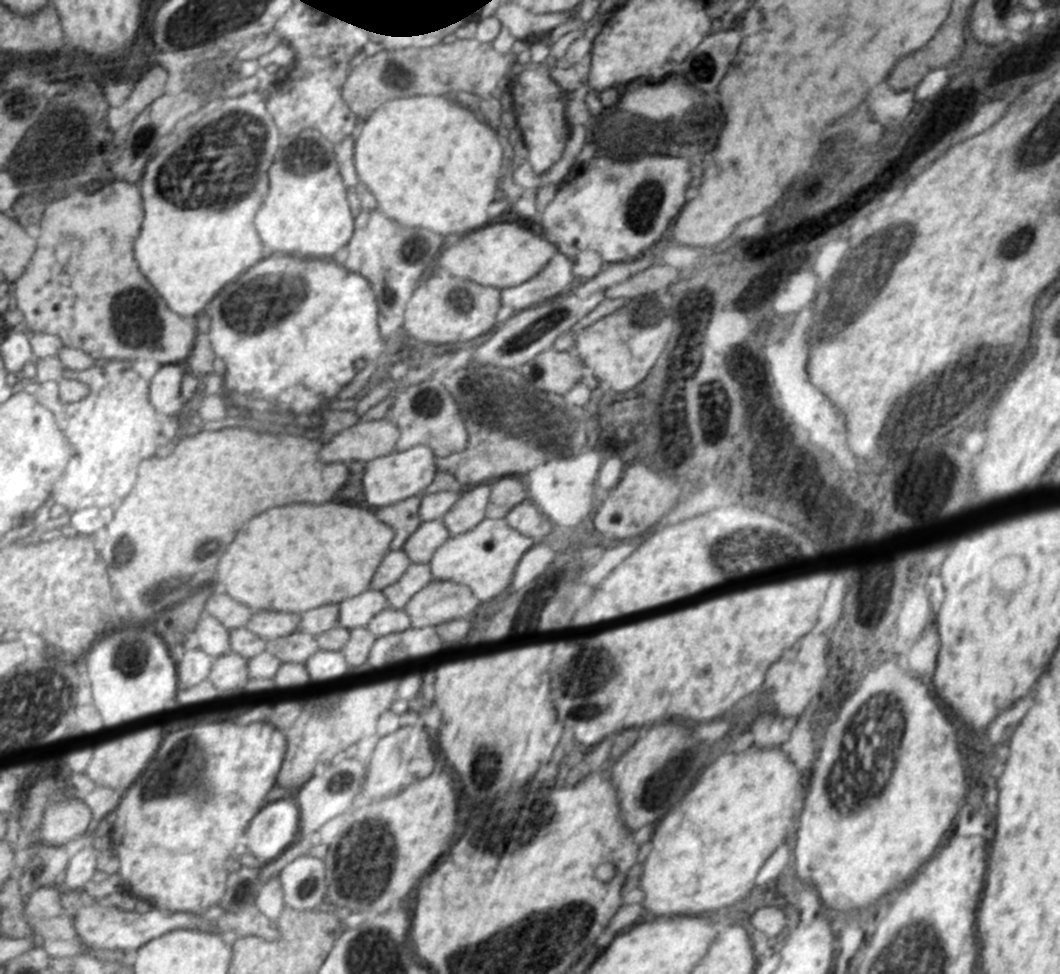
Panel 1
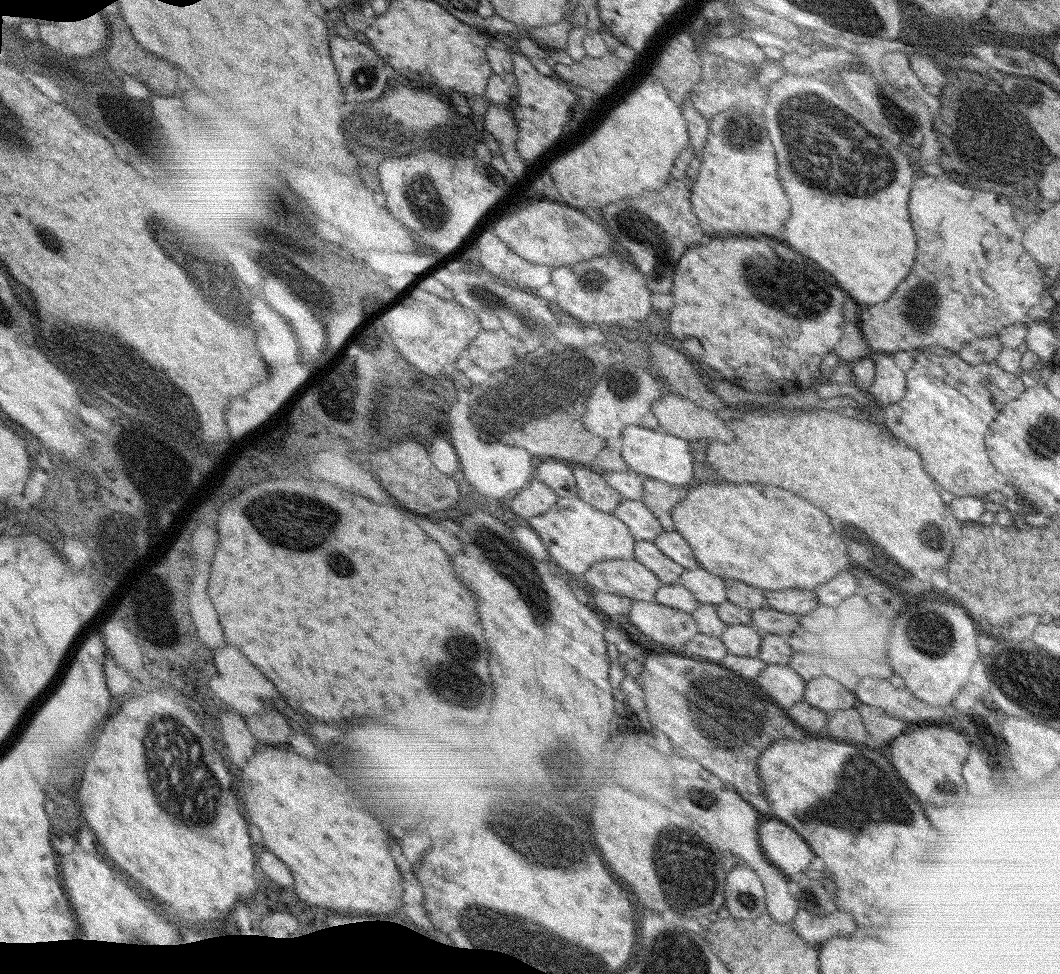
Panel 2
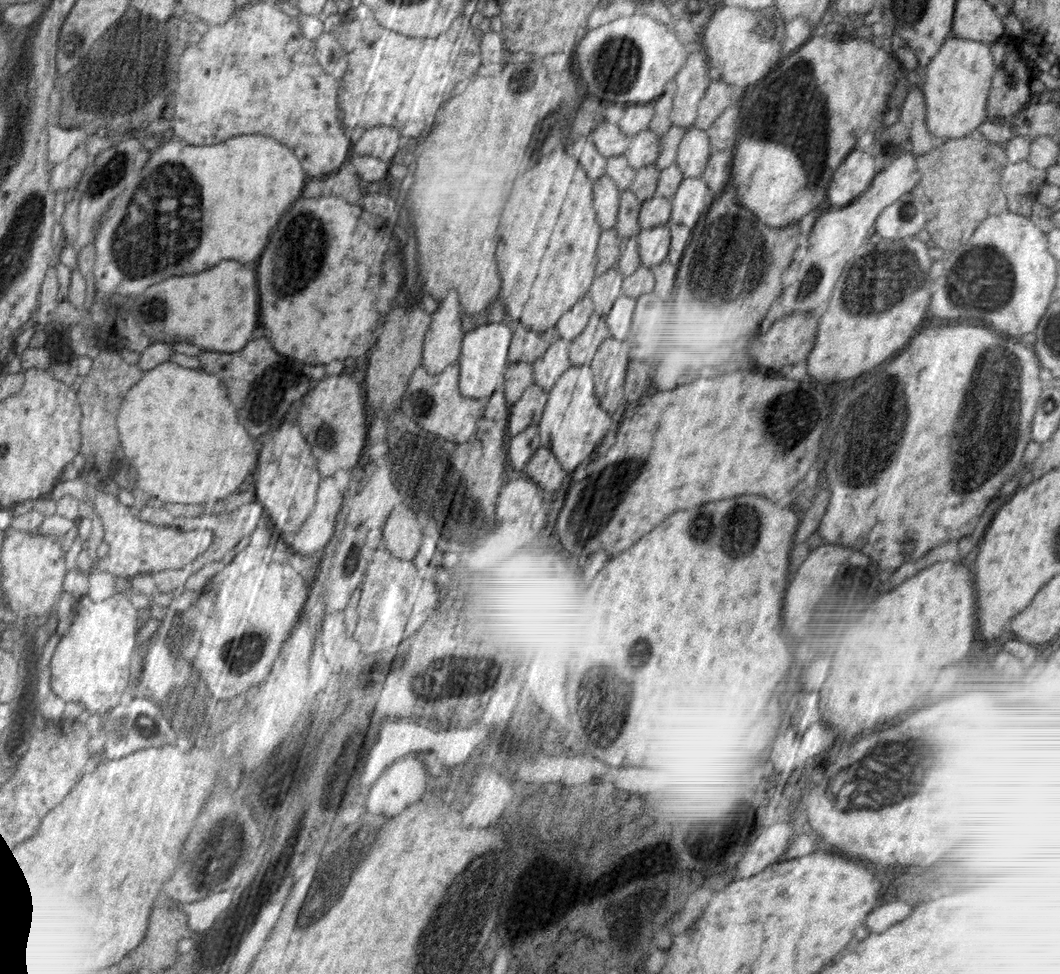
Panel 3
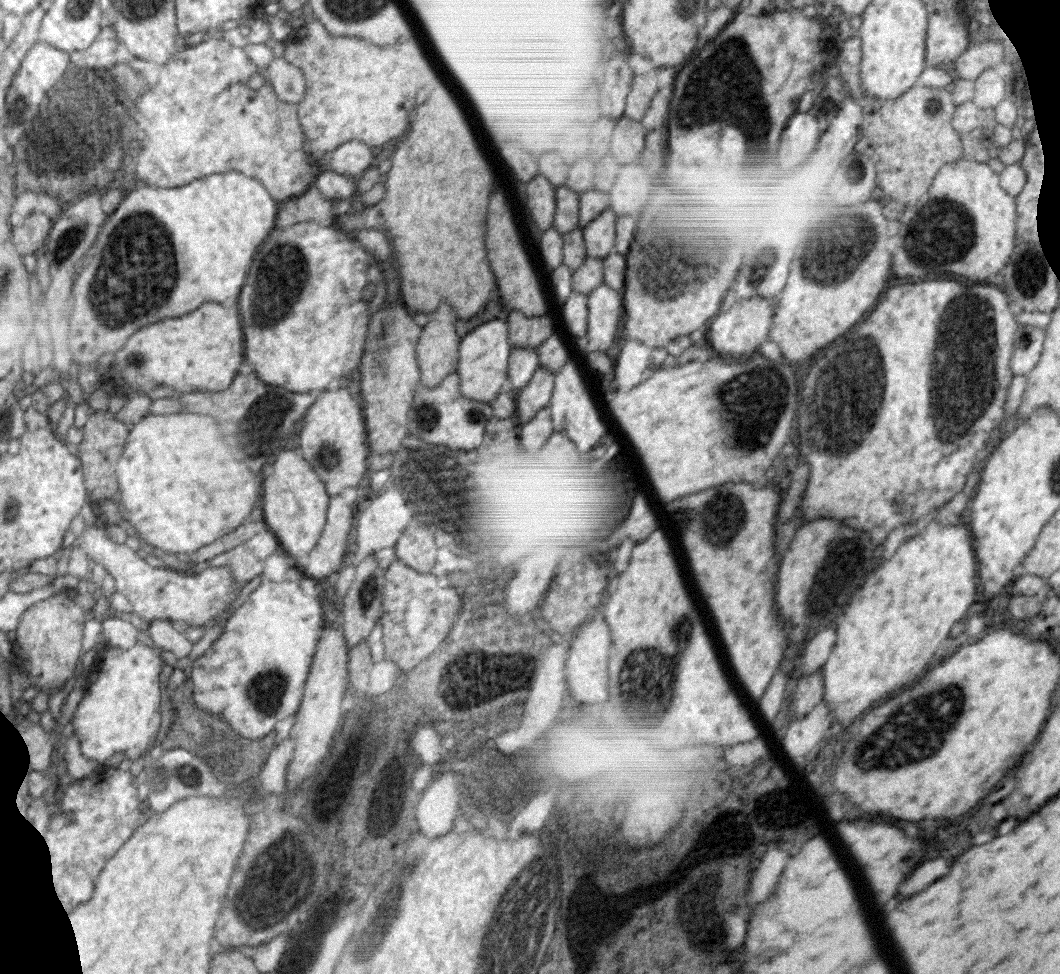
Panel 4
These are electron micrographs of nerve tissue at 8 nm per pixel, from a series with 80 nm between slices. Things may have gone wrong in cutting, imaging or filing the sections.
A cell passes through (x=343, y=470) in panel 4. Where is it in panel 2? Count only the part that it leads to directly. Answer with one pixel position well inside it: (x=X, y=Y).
(x=603, y=291)

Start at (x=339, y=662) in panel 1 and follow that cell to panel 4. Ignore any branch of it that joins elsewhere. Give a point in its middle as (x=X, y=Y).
(x=599, y=236)

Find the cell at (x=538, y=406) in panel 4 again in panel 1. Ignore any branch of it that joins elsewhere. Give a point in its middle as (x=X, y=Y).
(x=471, y=511)

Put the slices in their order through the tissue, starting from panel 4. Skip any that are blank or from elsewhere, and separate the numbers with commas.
4, 3, 2, 1

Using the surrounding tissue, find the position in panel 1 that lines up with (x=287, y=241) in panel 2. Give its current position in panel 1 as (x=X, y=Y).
(x=787, y=237)

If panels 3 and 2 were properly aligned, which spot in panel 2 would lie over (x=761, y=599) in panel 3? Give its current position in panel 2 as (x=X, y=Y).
(x=378, y=694)

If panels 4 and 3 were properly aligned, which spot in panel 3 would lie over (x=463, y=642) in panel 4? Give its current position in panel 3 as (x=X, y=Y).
(x=434, y=635)

